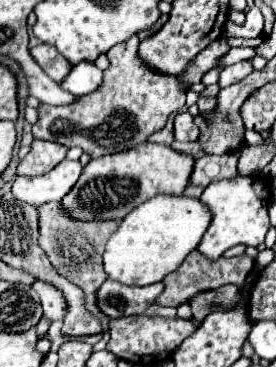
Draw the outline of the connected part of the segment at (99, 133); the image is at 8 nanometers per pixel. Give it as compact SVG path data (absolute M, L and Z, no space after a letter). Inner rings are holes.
M131 36L131 40L125 40L107 52L109 68L103 72L103 84L95 92L79 96L73 104L67 106L39 104L39 120L33 124L33 136L59 142L67 148L77 146L91 158L131 150L139 144L145 144L153 132L165 126L167 116L179 112L185 106L187 86L201 82L201 76L217 64L217 60L230 46L225 36L213 40L203 52L199 52L199 56L195 56L195 60L191 60L191 64L183 70L183 76L151 72L151 68L139 60L137 48L139 36Z

